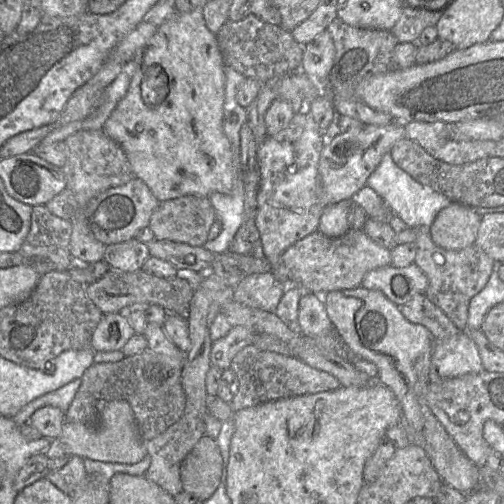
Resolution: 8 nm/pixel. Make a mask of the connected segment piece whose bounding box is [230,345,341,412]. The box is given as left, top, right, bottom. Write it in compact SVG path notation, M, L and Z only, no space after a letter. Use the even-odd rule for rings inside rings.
M254 345L240 350L230 368L238 379L237 393L230 402L233 412L269 401L335 390L341 386L340 381L328 372L315 369L296 357L261 350Z

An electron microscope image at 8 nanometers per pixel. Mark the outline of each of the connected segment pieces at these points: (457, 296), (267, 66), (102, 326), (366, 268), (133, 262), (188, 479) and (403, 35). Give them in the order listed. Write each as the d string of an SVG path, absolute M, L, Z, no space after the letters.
M429 227L413 229L417 229L414 263L428 278L426 296L443 310L459 331L466 330L470 300L486 286L498 262L475 244L462 250L445 250L433 242Z
M254 15L226 24L216 34L226 65L230 65L247 79L264 84L273 77L285 77L302 70L305 46L299 44L282 26L268 24Z
M120 312L107 313L93 332L90 347L94 352L121 350L135 331Z
M316 230L290 246L282 259L291 282L303 292L315 295L357 288L368 272L391 265L390 250L376 244L363 230L349 230L338 238L329 238Z
M135 238L108 245L105 247L103 254L103 260L108 263L110 269L125 272L141 269L149 257L148 245Z
M204 435L181 464L183 490L200 501L208 500L220 484L222 466L216 440Z
M404 5L399 20L390 32L398 43L417 43L422 31L429 26L435 26L441 16L441 12L414 9Z

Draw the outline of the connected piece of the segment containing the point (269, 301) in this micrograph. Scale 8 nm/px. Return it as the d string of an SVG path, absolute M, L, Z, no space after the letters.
M271 272L244 276L237 285L233 298L251 308L274 312L286 289Z

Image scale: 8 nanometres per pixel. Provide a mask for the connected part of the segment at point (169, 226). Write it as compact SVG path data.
M186 195L160 202L154 210L148 227L156 240L169 240L190 246L203 246L208 241L211 226L216 221L216 213L209 197Z

